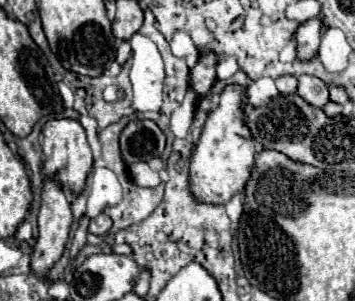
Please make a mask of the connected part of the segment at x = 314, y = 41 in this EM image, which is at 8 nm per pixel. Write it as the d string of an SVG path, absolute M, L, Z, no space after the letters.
M320 16L304 22L298 28L296 42L298 42L298 58L302 62L308 62L318 54L318 46L320 46L320 40L322 40L322 28L324 26L322 26Z

